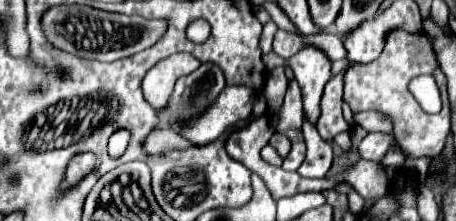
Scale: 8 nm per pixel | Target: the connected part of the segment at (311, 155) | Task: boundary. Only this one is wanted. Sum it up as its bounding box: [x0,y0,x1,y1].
[300,117,332,177]

